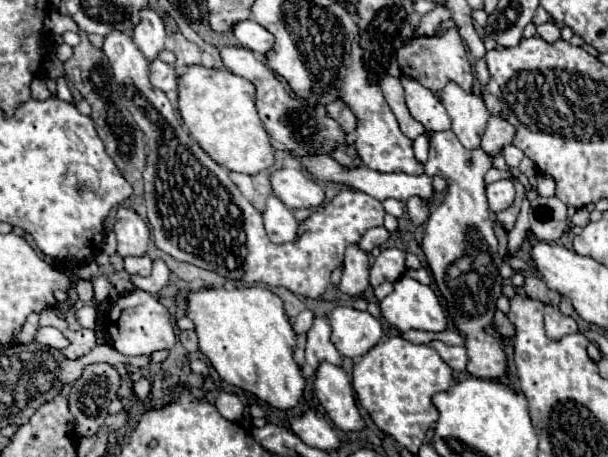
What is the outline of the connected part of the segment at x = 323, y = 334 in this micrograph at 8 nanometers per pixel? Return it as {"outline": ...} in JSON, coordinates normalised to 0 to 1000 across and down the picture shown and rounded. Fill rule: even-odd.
{"outline":[[[516,696],[513,718],[503,726],[503,796],[520,810],[530,788],[563,801],[563,779],[543,748],[543,709],[536,696]]]}

